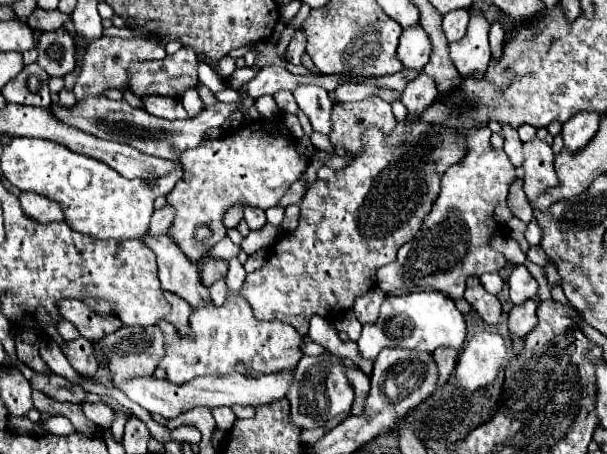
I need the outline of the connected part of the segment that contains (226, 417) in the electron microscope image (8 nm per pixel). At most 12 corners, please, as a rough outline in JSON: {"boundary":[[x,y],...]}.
{"boundary":[[229,407],[213,408],[216,428],[231,430],[236,416]]}

